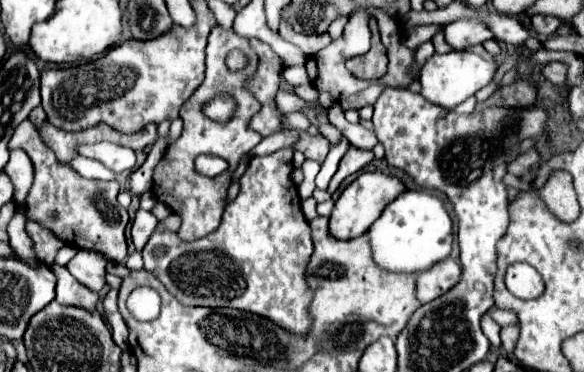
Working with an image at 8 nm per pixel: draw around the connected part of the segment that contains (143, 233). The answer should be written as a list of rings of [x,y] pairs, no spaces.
[[[138,209],[136,219],[134,219],[134,225],[132,225],[132,243],[134,243],[136,251],[142,251],[142,247],[148,241],[148,237],[152,235],[156,223],[158,223],[158,219],[150,211]]]

